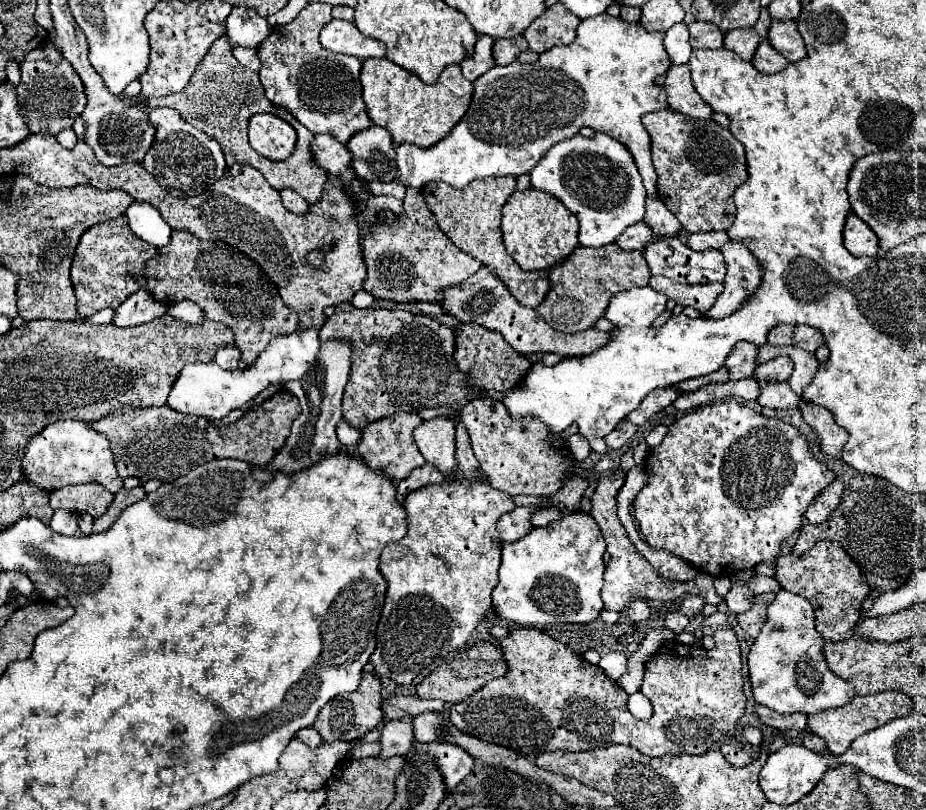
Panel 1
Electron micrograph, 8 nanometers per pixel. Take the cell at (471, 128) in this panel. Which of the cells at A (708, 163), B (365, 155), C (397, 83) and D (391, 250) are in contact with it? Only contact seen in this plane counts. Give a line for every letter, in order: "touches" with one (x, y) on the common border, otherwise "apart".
A: touches (650, 144)
B: touches (396, 162)
C: touches (451, 129)
D: touches (413, 187)

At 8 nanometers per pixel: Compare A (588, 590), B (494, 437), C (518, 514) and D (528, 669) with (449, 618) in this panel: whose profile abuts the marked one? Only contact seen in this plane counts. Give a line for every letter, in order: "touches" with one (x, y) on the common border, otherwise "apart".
A: touches (498, 576)
B: touches (499, 489)
C: touches (497, 521)
D: apart

